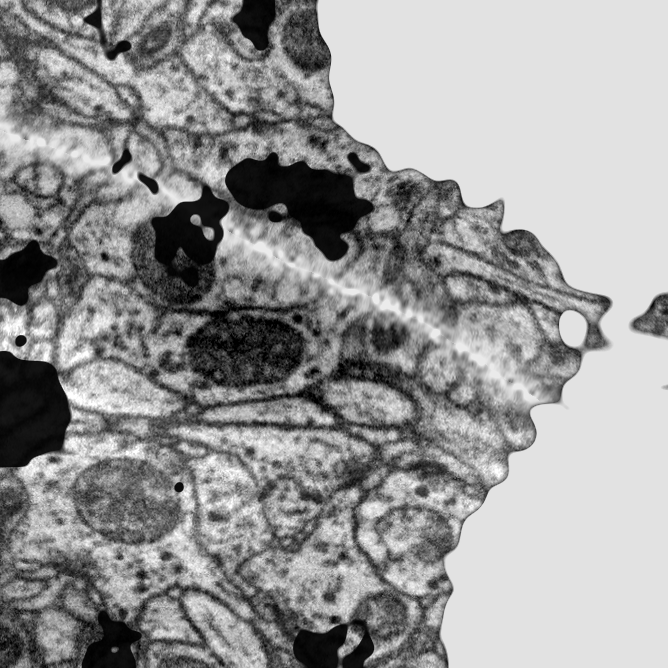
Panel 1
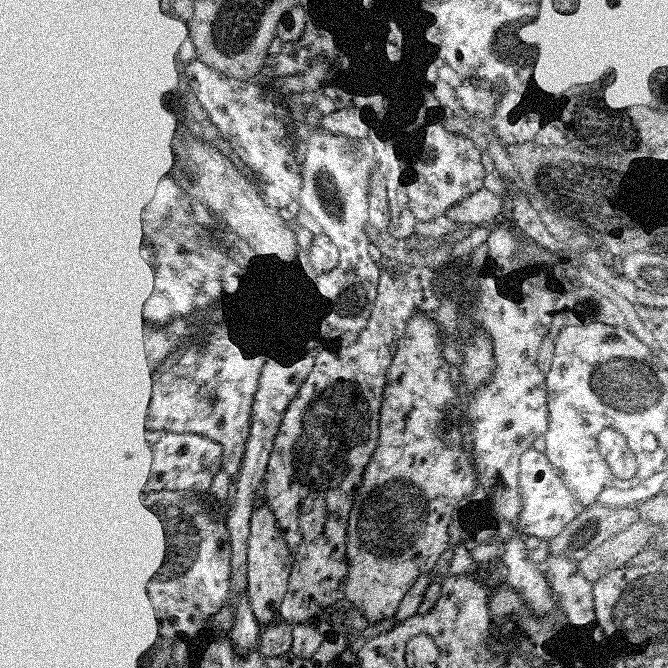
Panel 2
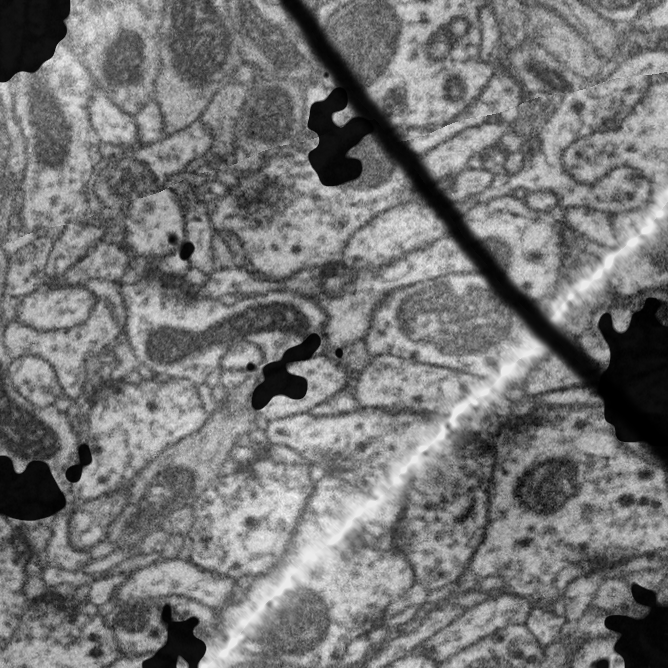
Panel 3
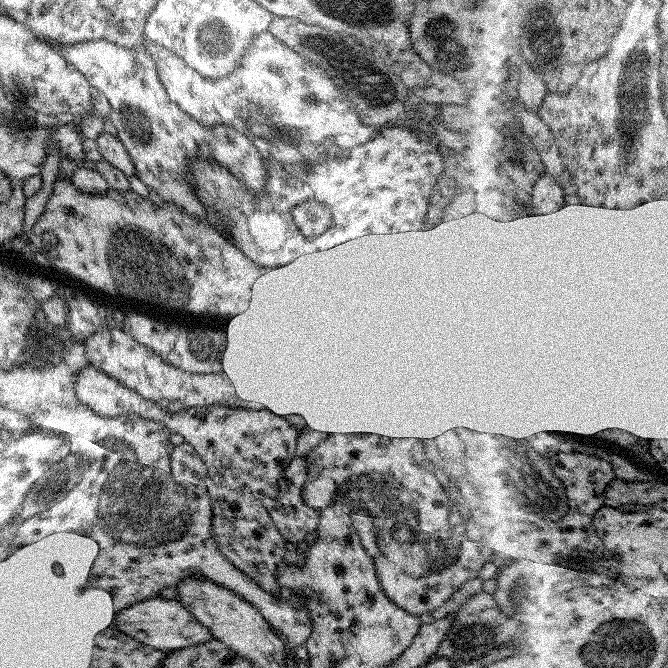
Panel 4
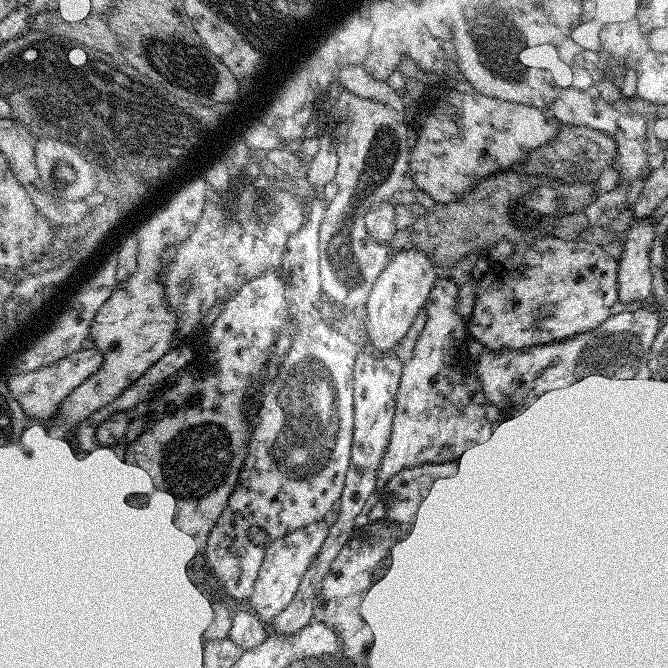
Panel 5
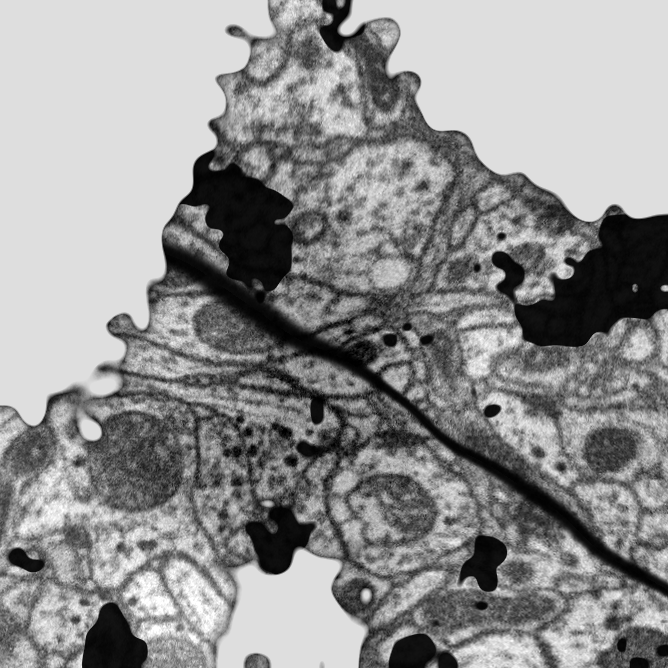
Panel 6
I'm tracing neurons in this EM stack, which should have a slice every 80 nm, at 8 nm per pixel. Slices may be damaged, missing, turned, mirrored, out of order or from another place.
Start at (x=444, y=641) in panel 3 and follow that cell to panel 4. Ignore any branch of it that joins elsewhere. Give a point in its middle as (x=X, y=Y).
(x=159, y=622)

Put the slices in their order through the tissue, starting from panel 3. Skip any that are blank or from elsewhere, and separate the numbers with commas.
3, 5, 2, 1, 6, 4

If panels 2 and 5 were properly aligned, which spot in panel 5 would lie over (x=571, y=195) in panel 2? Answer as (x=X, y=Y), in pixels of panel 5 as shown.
(x=185, y=139)

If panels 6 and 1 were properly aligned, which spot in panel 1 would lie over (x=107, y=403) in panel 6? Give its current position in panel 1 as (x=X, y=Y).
(x=87, y=448)

